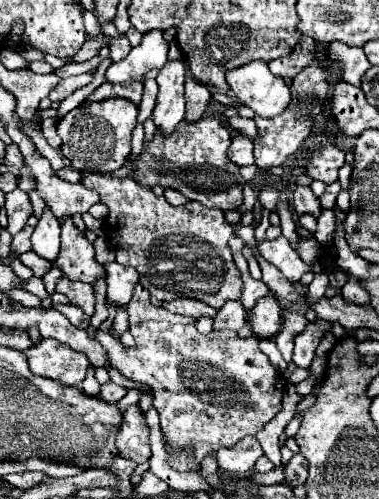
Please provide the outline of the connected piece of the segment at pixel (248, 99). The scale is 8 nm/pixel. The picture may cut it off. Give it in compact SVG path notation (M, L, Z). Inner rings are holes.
M252 61L228 71L226 79L238 101L264 119L278 115L290 103L288 85L282 77L270 73L262 61Z

